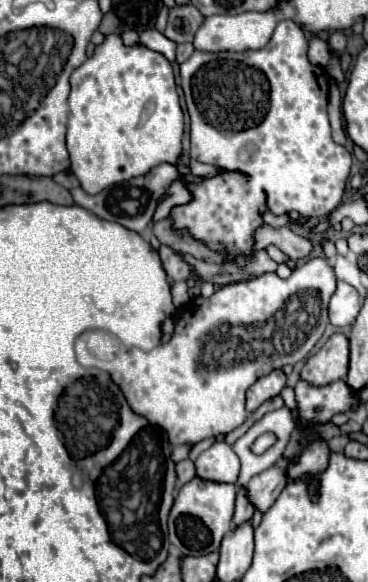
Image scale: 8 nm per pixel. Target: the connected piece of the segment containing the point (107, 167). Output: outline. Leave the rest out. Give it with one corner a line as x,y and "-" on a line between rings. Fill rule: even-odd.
109,34
105,36
105,42
95,48
95,54
71,74
67,150
71,154
71,172
87,194
99,194
99,190
105,190
111,184
143,176
147,170
159,166
159,162
177,164
181,154
181,136
183,112
171,64
147,46
123,46
119,36

